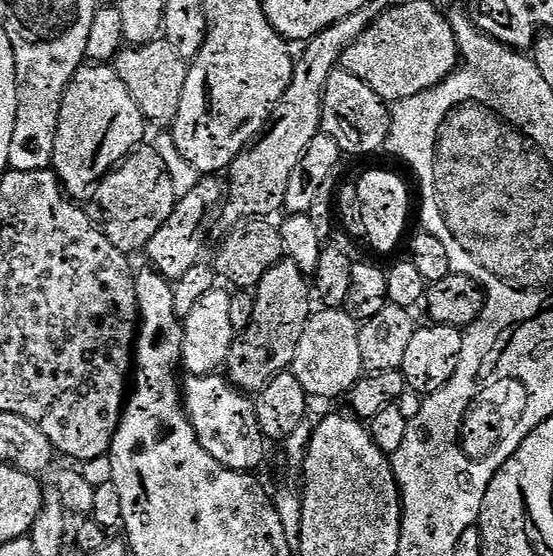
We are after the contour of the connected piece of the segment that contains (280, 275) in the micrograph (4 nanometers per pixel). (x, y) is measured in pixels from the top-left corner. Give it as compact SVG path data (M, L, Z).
M277 262L263 276L254 294L252 324L248 324L248 328L235 337L228 352L224 374L231 386L247 396L257 396L277 374L293 367L296 344L300 344L300 336L312 313L310 298L312 302L312 290L308 285L307 275L296 268L294 262Z

